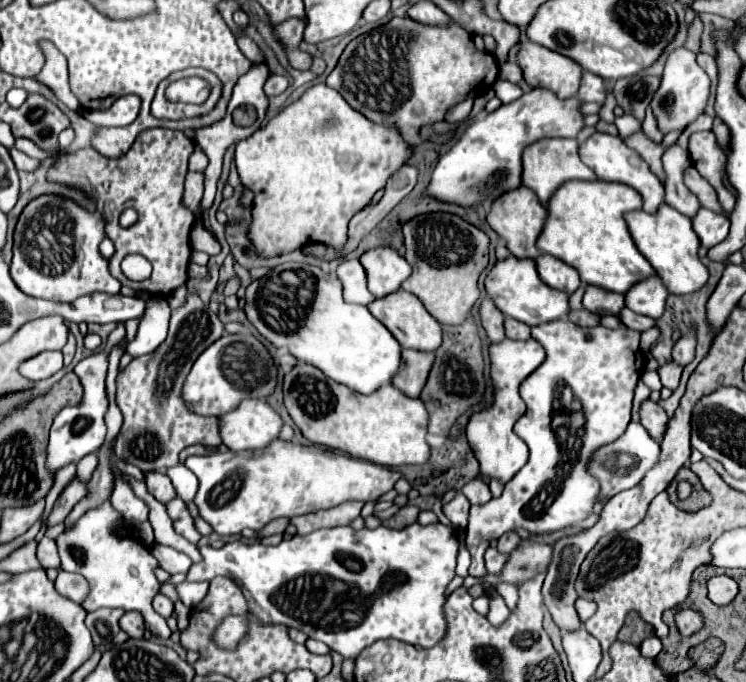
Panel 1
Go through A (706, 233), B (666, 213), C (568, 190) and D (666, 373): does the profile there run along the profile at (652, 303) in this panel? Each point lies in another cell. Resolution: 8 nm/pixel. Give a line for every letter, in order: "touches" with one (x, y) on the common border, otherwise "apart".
A: apart
B: touches (663, 283)
C: touches (639, 282)
D: apart

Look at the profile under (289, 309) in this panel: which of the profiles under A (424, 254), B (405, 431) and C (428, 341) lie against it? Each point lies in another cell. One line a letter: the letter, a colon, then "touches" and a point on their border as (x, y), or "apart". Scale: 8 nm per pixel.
A: apart
B: touches (342, 383)
C: touches (385, 326)

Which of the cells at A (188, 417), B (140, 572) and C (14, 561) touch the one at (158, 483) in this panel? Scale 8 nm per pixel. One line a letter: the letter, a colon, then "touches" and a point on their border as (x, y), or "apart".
A: touches (155, 471)
B: apart
C: apart

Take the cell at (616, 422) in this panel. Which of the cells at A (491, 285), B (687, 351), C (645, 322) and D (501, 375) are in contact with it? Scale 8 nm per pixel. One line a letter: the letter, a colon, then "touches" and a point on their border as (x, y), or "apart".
A: touches (549, 322)
B: apart
C: touches (633, 329)
D: touches (525, 408)

